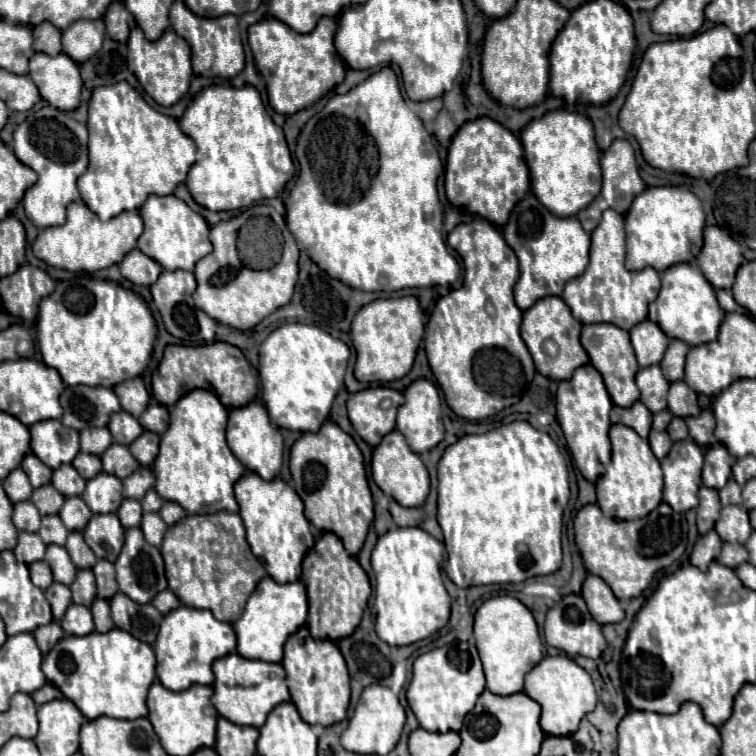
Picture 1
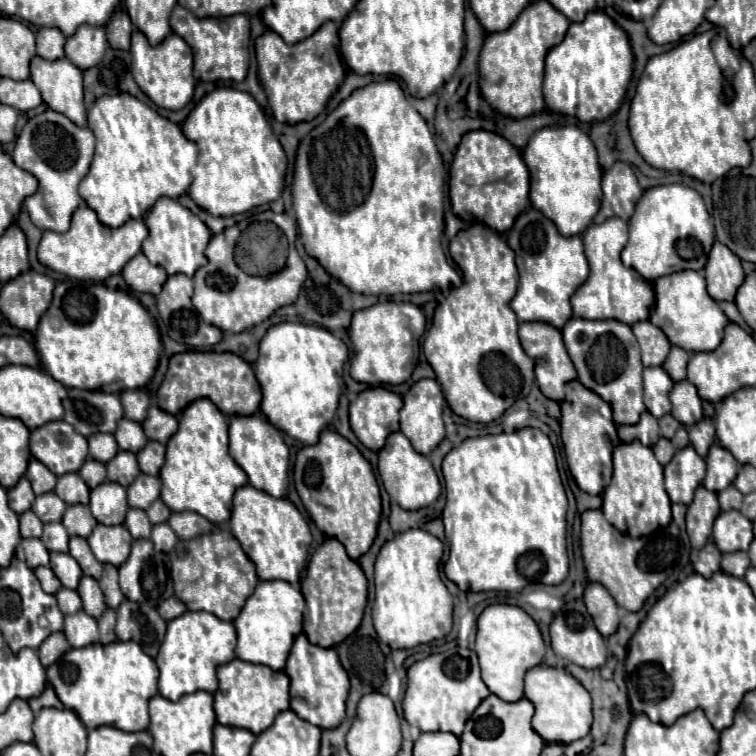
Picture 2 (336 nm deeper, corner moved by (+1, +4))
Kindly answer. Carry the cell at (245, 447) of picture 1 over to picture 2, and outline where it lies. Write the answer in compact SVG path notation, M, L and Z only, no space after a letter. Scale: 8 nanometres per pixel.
M262 413L229 417L230 455L246 471L248 483L272 497L284 497L288 483L288 447L282 433Z

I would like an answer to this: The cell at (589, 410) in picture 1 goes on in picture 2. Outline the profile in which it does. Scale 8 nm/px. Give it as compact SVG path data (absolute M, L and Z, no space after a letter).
M578 379L568 383L566 389L572 393L568 393L568 397L560 403L560 425L568 467L582 491L600 495L612 477L612 449L620 443L616 425L612 421L612 409L594 391L588 391Z

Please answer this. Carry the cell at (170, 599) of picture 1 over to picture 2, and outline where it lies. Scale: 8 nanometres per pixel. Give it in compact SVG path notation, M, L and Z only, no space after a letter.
M170 597L170 599L166 599L164 603L158 605L158 613L160 613L160 617L164 621L170 621L170 619L182 615L184 611L186 611L186 605L180 599L176 599L176 597Z

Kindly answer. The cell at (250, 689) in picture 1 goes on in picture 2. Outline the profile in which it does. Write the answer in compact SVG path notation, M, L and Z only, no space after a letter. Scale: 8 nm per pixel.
M232 659L218 667L218 691L214 693L214 711L220 725L242 727L254 735L262 733L274 723L274 717L280 711L288 709L288 685L290 679L284 671L272 671L266 665L246 663L242 659Z

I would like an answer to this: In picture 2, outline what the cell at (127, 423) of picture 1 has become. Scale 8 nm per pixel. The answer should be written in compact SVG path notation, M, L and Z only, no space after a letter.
M126 417L120 419L114 437L116 437L120 449L132 451L132 453L138 453L146 445L146 441L148 441L148 437L142 431L142 425L132 421L132 419L126 419Z

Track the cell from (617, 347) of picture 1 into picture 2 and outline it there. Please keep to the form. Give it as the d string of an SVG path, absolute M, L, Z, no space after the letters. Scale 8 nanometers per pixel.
M572 317L562 327L568 355L578 371L578 381L598 393L612 407L616 425L634 425L644 411L642 361L632 327L620 321L588 321Z

